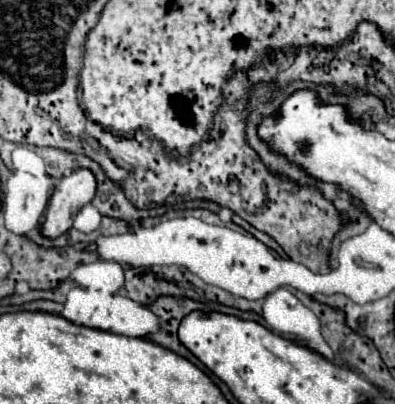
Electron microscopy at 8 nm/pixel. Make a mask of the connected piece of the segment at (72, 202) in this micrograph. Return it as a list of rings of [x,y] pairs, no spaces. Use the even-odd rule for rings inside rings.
[[[73,170],[69,176],[61,178],[49,198],[41,234],[51,240],[65,234],[73,226],[73,216],[93,200],[95,186],[95,178],[89,170]]]

